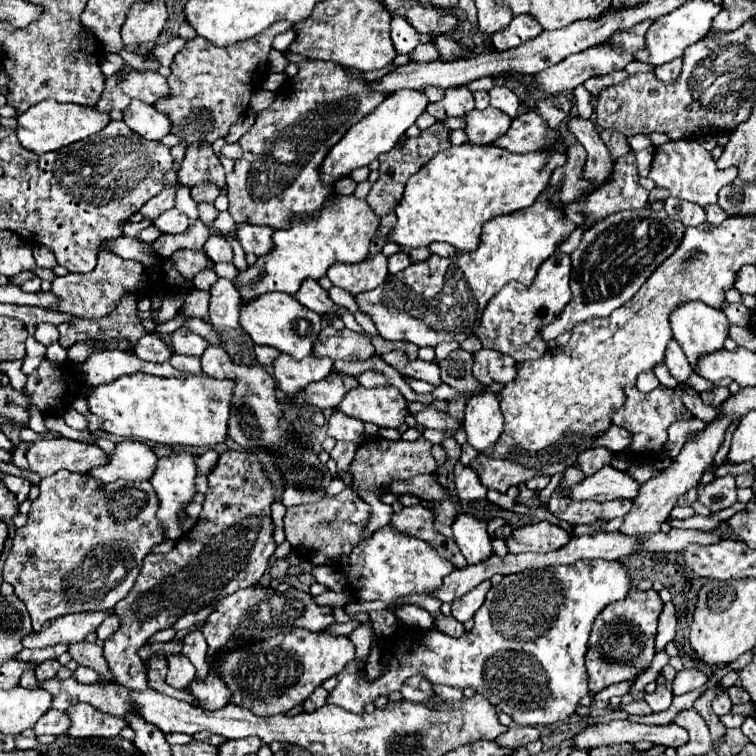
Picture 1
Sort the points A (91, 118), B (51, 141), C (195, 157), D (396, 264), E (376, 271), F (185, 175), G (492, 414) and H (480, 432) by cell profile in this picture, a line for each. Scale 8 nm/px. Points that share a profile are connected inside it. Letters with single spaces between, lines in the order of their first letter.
A B
C F
D
E
G H

